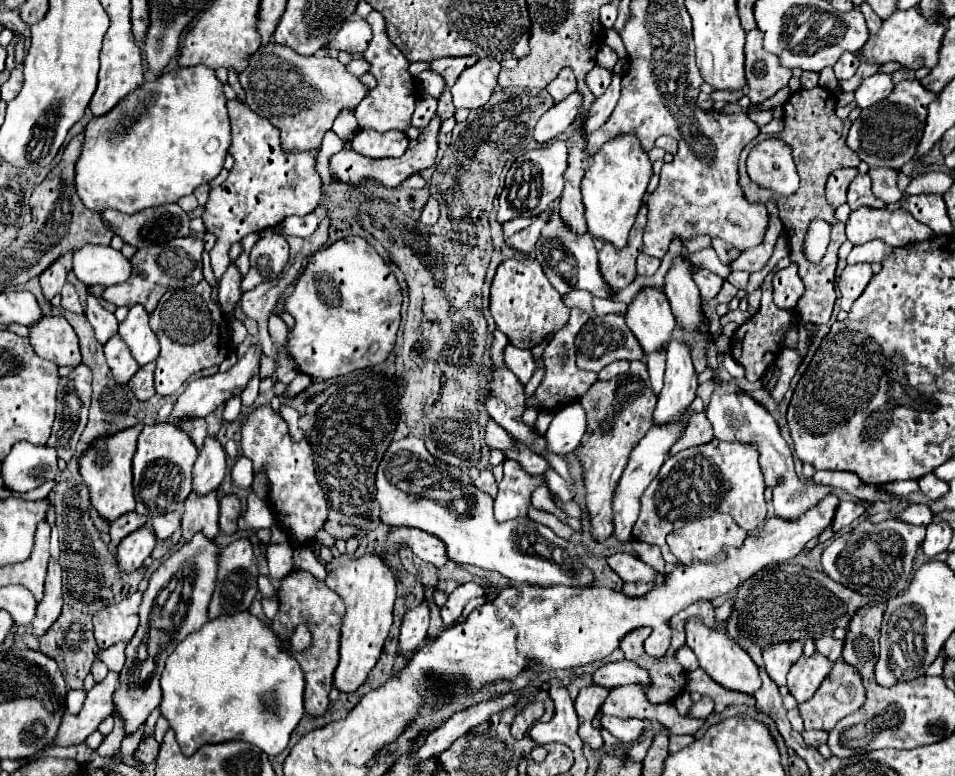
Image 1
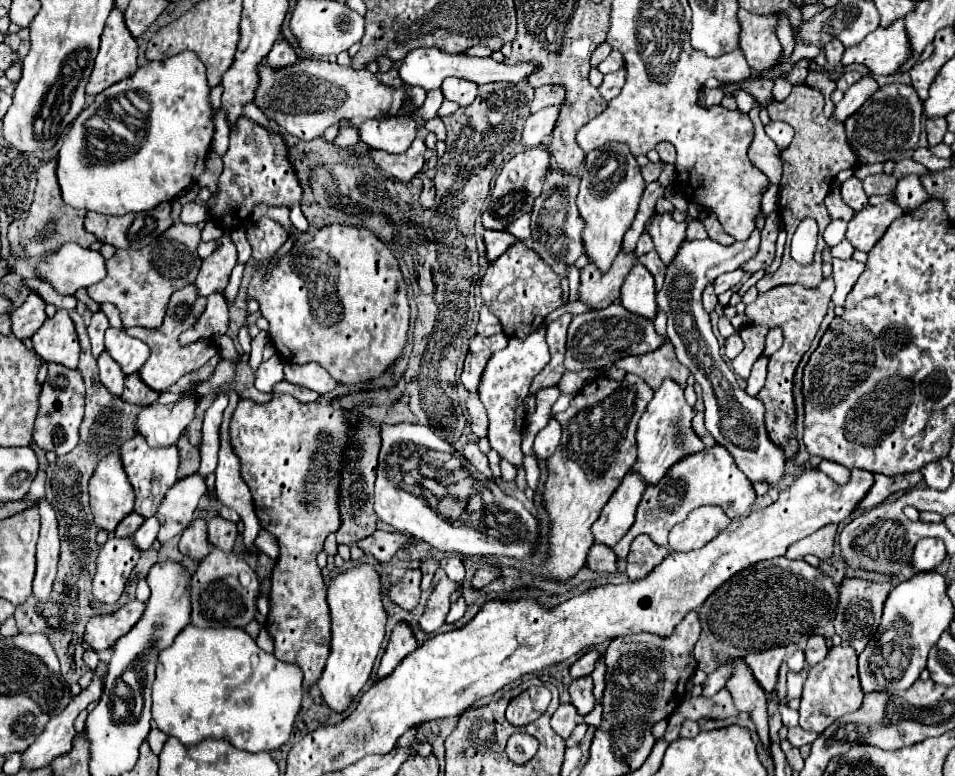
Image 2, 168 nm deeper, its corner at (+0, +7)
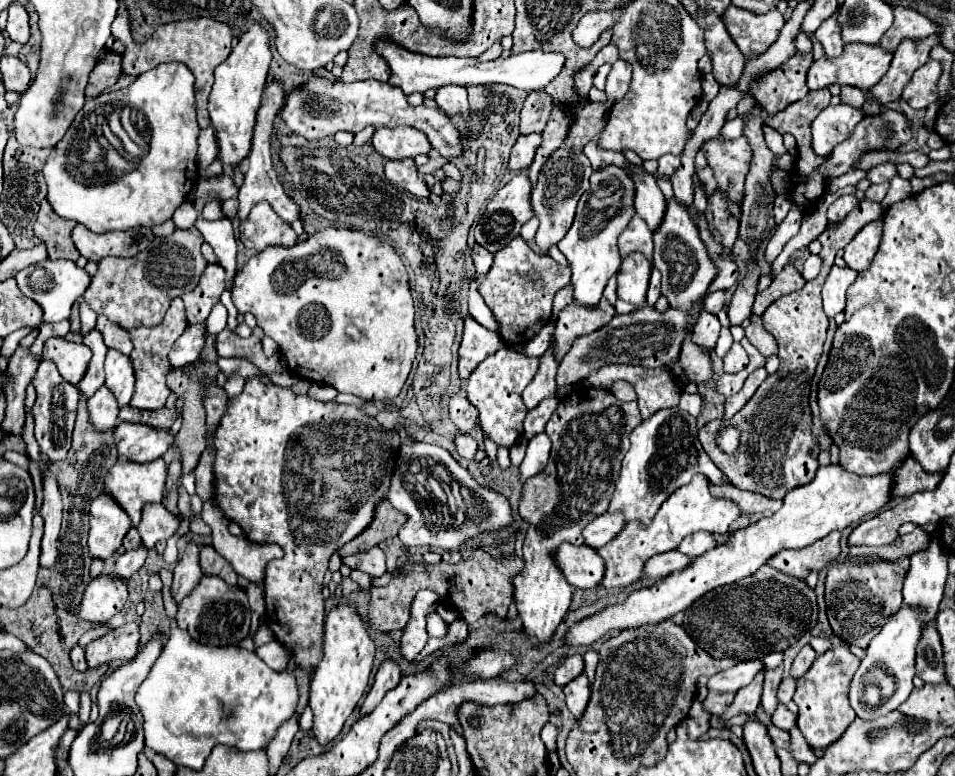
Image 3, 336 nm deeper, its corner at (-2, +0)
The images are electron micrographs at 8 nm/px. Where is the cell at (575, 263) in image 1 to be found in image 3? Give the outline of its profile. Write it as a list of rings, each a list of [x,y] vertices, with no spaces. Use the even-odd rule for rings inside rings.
[[[564,147],[556,149],[556,153],[550,155],[550,159],[544,163],[544,167],[538,175],[538,183],[532,189],[532,207],[540,221],[540,227],[536,233],[536,243],[544,251],[544,255],[548,255],[548,249],[552,245],[556,245],[566,235],[568,227],[572,225],[578,199],[582,197],[584,191],[588,191],[590,175],[592,175],[592,165],[586,159],[586,155],[568,151]]]

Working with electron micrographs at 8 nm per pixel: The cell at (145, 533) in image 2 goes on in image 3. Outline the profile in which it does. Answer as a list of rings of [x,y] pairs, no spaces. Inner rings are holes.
[[[140,545],[140,547],[132,549],[132,551],[126,551],[126,553],[116,561],[116,565],[114,565],[114,569],[112,569],[112,575],[122,577],[122,579],[130,579],[132,573],[136,573],[136,571],[144,565],[146,557],[148,557],[148,547],[146,547],[146,545]]]

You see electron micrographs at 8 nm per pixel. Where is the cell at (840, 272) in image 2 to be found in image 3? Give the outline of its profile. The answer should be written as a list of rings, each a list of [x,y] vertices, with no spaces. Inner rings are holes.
[[[832,265],[830,275],[826,277],[826,283],[822,287],[822,299],[824,299],[824,313],[828,317],[834,317],[836,313],[844,311],[846,305],[846,291],[852,285],[852,281],[856,279],[856,271],[850,267],[838,267]]]

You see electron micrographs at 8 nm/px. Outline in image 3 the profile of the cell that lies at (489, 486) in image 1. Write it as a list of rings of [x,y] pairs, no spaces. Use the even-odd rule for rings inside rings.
[[[458,435],[454,443],[456,443],[456,451],[458,451],[460,457],[464,457],[468,461],[474,461],[474,455],[476,455],[478,447],[476,447],[476,441],[474,441],[472,435]]]

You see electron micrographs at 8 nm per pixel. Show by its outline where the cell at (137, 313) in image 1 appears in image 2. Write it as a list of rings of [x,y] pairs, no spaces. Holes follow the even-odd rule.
[[[108,328],[104,336],[104,346],[106,352],[110,352],[110,356],[114,358],[114,362],[122,368],[124,376],[136,374],[150,356],[150,348],[142,340],[126,336],[122,328]]]

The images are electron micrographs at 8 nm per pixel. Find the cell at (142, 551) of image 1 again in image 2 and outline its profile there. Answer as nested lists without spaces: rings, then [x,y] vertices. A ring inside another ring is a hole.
[[[110,538],[96,560],[96,574],[92,578],[92,594],[104,604],[114,604],[132,574],[134,564],[138,562],[140,552],[130,538]]]

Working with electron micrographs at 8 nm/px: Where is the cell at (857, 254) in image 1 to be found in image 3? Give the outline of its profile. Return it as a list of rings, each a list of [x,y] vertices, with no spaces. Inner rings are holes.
[[[810,255],[808,261],[802,267],[802,275],[804,275],[806,281],[810,281],[812,277],[816,277],[820,273],[820,269],[822,269],[822,257],[820,255]]]

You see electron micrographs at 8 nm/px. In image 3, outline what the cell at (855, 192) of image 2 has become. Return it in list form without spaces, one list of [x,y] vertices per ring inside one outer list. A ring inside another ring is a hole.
[[[842,195],[838,197],[830,207],[828,207],[828,221],[834,223],[834,221],[840,221],[844,219],[852,209],[858,207],[858,199],[856,195]]]

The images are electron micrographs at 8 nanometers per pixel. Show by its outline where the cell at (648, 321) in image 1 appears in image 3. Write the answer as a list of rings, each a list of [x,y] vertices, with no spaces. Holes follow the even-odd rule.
[[[628,255],[618,271],[618,299],[632,303],[636,309],[646,307],[646,291],[652,265],[644,255]]]

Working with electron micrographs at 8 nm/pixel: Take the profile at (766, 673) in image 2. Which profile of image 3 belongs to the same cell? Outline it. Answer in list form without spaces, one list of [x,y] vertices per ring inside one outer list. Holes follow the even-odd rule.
[[[762,669],[762,671],[752,679],[750,685],[742,687],[742,689],[736,693],[736,697],[734,697],[734,701],[732,701],[732,707],[728,707],[728,711],[720,717],[722,721],[726,721],[726,719],[730,719],[730,717],[734,717],[734,715],[738,715],[738,713],[746,713],[746,715],[756,713],[756,709],[760,707],[760,699],[762,699],[764,673],[766,673],[766,669]]]

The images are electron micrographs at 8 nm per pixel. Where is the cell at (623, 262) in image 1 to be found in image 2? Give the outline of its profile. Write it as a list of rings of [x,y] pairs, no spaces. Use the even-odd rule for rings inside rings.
[[[620,252],[606,274],[600,274],[594,264],[584,266],[580,270],[578,300],[588,304],[590,310],[602,310],[610,306],[620,296],[620,286],[636,260],[638,258],[632,252]]]

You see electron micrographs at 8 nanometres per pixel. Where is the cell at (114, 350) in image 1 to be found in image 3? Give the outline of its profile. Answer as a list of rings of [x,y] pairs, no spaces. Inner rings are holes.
[[[102,385],[90,399],[88,399],[88,413],[90,419],[96,427],[100,427],[100,431],[104,429],[112,429],[118,425],[118,401],[112,395],[112,391]]]

